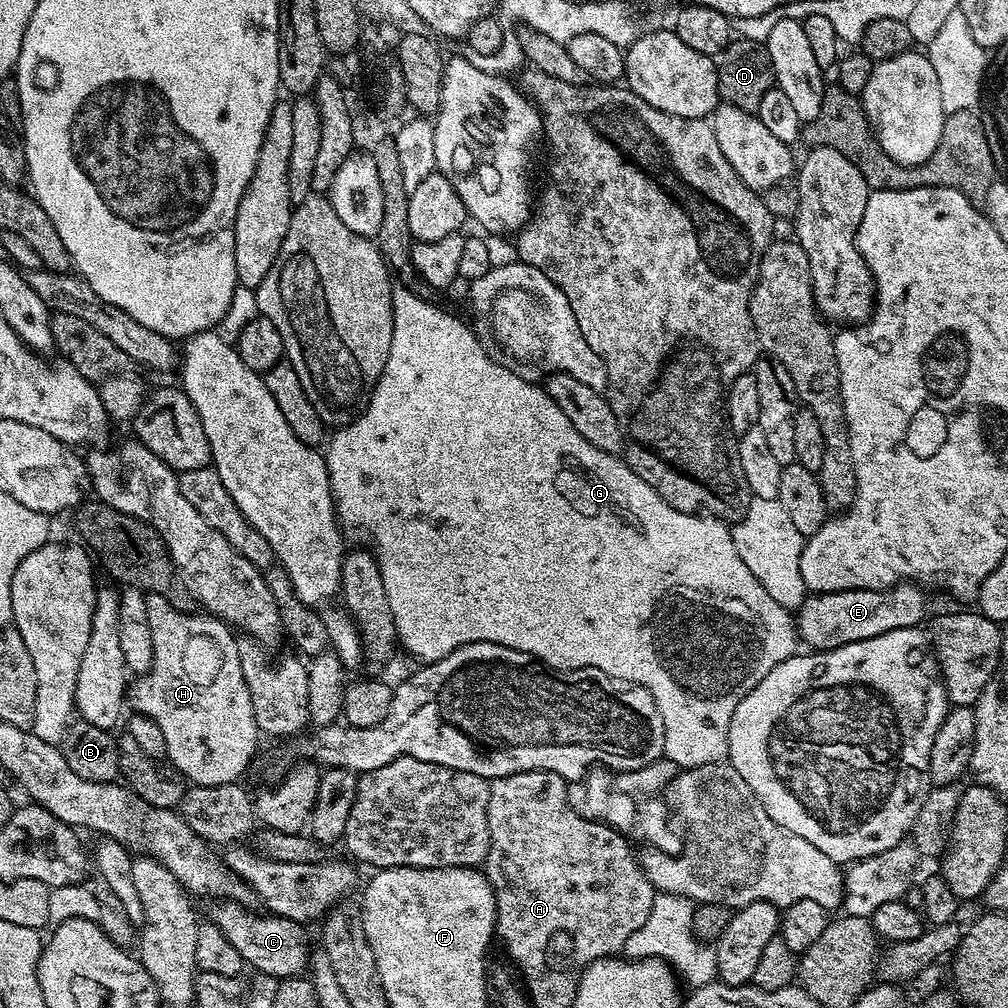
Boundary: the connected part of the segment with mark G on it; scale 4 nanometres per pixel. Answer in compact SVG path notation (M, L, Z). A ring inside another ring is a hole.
M396 286L392 289L392 309L394 310L394 334L390 338L390 358L386 358L386 366L374 386L372 396L368 399L366 410L360 416L357 416L351 424L345 424L342 428L337 428L327 437L326 455L324 461L328 467L328 477L332 487L332 500L336 503L336 518L340 521L340 531L344 534L345 541L355 542L357 545L364 546L369 542L368 536L372 539L371 547L376 553L376 561L382 570L382 586L386 586L386 599L390 601L390 614L394 618L396 635L399 643L404 644L404 648L412 656L417 656L420 662L424 664L433 664L435 660L440 660L446 654L450 654L458 646L466 646L470 642L494 642L498 646L506 646L510 650L518 650L530 654L534 659L540 660L548 668L558 670L570 670L571 668L597 668L602 670L606 675L614 677L615 680L624 680L627 684L640 684L654 698L654 706L658 706L658 714L662 714L662 726L664 727L664 756L675 762L677 769L697 768L707 764L719 764L728 755L728 731L730 730L730 718L738 706L738 702L778 662L786 658L797 655L798 633L794 625L794 616L789 609L783 608L778 602L774 602L766 590L762 588L762 583L754 578L749 567L742 562L738 556L738 550L734 546L732 529L723 519L707 514L697 514L695 512L683 512L670 502L666 502L660 497L653 488L634 470L629 468L627 463L619 455L603 452L598 446L594 446L574 430L569 418L558 408L558 403L554 402L550 394L538 383L527 384L522 377L516 372L511 372L508 368L503 368L500 364L495 364L490 357L484 353L484 348L480 345L480 340L459 320L456 316L451 316L448 312L443 312L440 308L435 308L428 300L423 300L422 295L403 286Z

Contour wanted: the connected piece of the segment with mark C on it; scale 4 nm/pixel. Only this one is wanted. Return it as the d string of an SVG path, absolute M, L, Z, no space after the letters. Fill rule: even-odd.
M216 902L213 904L216 905L209 910L207 919L214 926L218 926L218 930L222 930L222 934L226 934L226 938L230 938L234 950L238 950L238 954L242 954L245 965L253 973L261 972L276 976L281 981L288 979L289 976L301 975L309 967L310 948L308 948L308 942L304 938L305 925L301 921L271 914L259 916L256 912L247 912L243 908L245 905L240 902Z

